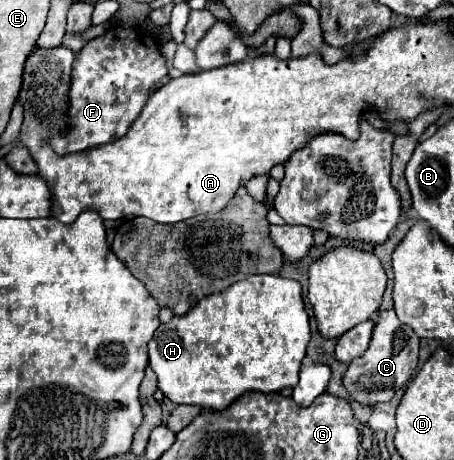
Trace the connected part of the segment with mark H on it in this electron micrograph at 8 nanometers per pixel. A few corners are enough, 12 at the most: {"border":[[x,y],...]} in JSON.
{"border":[[250,275],[160,325],[158,389],[222,411],[296,387],[300,283]]}

